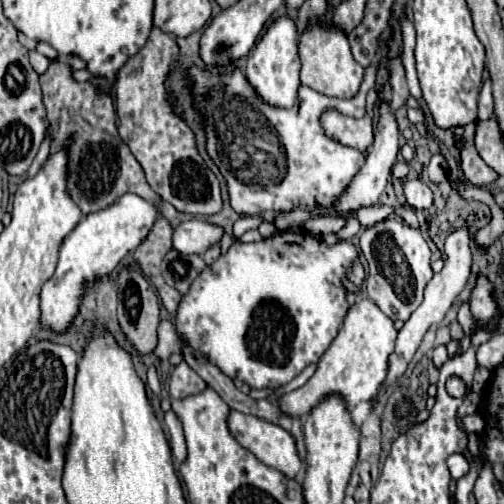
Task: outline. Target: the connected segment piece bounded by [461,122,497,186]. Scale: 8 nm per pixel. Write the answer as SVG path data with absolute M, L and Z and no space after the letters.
M475 122L465 126L465 142L463 142L463 148L461 148L461 170L463 170L463 176L469 184L489 186L497 180L497 172L493 168L489 168L481 160L479 152L475 150L475 144L473 144L475 126L477 126Z

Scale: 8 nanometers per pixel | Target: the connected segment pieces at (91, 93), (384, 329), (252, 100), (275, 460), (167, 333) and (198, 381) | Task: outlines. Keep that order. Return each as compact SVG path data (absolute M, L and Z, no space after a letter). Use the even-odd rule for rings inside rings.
M51 62L49 70L45 74L41 74L39 82L41 82L41 92L43 92L43 104L47 110L49 134L51 134L49 154L61 152L63 148L67 150L67 194L71 196L71 200L75 200L75 204L79 204L79 210L83 212L83 216L111 206L115 200L119 200L119 196L123 196L127 192L133 192L133 194L141 196L143 200L151 200L151 204L155 204L155 208L159 208L161 198L149 188L141 164L135 160L135 156L131 154L127 144L117 134L117 118L115 118L115 108L113 108L111 98L107 94L99 96L91 82L75 82L71 76L71 68L69 68L69 72L63 72L63 70L65 68L61 68L59 62Z
M361 298L349 308L343 328L331 342L329 350L321 356L319 366L307 384L279 396L279 410L291 418L301 418L331 394L341 396L349 412L359 402L371 400L387 376L387 356L395 348L395 338L397 330L393 328L393 320L385 316L369 298Z
M371 64L365 70L359 94L349 100L331 98L301 86L297 108L283 109L265 104L241 70L223 74L219 70L191 68L193 96L199 110L205 112L205 128L217 134L217 150L209 138L207 152L227 180L233 210L243 216L253 216L263 212L287 212L299 206L331 208L365 164L365 156L357 148L327 138L321 126L321 114L333 108L345 115L363 117L365 96L375 86L375 74L377 64Z
M233 410L229 414L227 424L229 424L231 434L237 438L237 442L243 448L251 450L257 456L257 460L261 460L263 464L283 472L287 478L293 478L293 480L301 474L303 462L299 460L299 452L297 452L295 438L291 436L291 432L287 432L285 428L279 428L279 424L271 424L267 420L259 420L257 416L249 416L249 414L243 414L243 412L237 412L237 410Z
M161 320L157 332L159 332L159 344L157 344L157 348L155 348L153 354L159 360L167 360L173 352L181 350L181 340L179 340L177 330L173 328L171 320Z
M185 362L175 366L175 370L173 370L171 378L169 378L169 394L175 400L183 400L187 396L199 394L205 388L207 388L205 380L195 370L191 370Z

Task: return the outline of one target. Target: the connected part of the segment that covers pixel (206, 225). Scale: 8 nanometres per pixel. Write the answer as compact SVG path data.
M187 220L181 222L173 232L173 248L187 254L203 254L211 246L219 244L225 230L207 220Z

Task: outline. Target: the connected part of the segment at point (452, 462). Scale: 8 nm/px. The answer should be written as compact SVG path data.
M451 454L447 464L449 464L449 472L451 472L453 480L459 480L469 472L469 462L463 454Z

